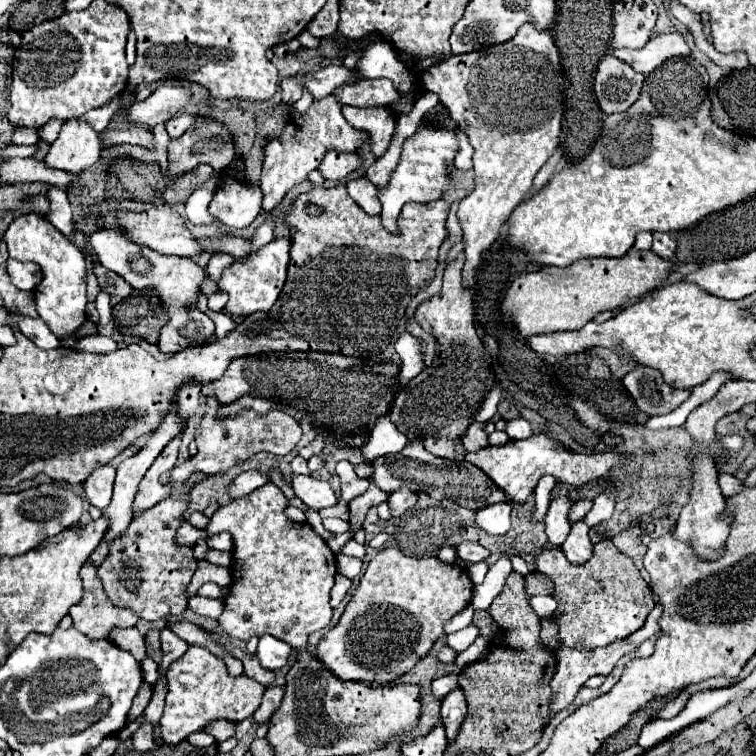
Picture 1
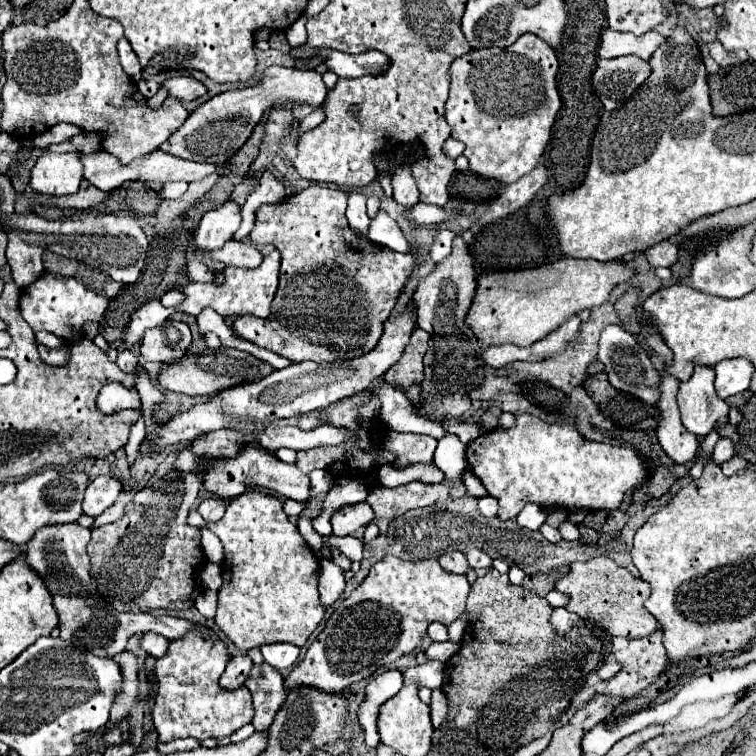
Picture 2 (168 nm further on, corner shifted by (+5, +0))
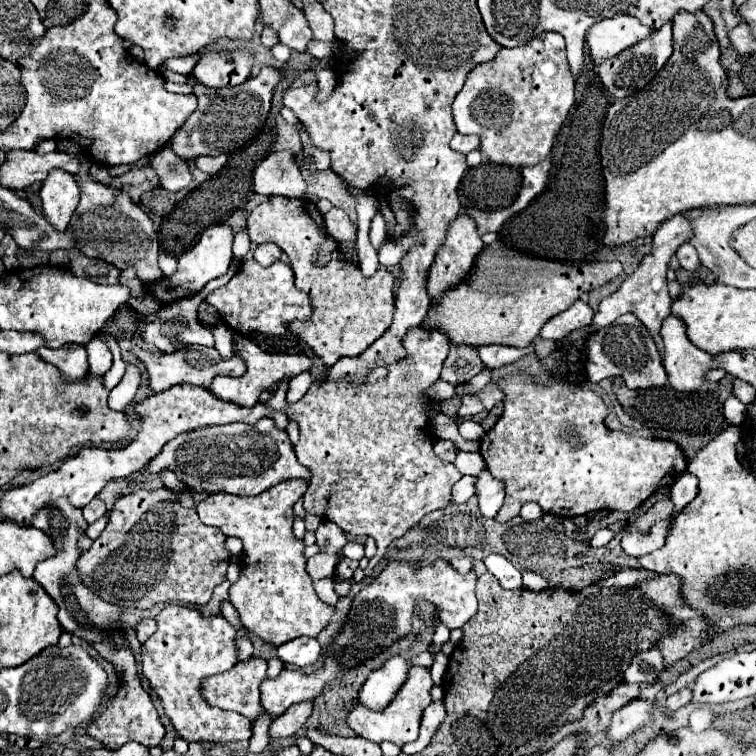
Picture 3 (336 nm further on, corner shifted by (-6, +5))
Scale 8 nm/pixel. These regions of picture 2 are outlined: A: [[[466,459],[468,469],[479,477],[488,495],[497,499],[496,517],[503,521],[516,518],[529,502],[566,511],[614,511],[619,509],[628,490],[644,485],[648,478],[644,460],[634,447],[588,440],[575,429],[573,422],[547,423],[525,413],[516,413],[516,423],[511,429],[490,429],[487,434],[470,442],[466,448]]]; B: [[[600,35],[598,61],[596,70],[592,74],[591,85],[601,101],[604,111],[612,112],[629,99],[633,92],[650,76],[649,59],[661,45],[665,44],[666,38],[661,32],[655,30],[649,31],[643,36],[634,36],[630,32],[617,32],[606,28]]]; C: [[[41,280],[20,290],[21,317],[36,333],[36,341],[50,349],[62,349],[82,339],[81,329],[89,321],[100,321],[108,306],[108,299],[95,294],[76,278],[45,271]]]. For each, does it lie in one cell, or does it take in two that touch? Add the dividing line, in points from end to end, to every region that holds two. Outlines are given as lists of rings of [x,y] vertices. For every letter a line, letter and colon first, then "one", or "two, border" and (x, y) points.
A: one
B: two, border (598, 59), (620, 55), (636, 55), (648, 61)
C: two, border (36, 333), (40, 330), (46, 330), (69, 343)

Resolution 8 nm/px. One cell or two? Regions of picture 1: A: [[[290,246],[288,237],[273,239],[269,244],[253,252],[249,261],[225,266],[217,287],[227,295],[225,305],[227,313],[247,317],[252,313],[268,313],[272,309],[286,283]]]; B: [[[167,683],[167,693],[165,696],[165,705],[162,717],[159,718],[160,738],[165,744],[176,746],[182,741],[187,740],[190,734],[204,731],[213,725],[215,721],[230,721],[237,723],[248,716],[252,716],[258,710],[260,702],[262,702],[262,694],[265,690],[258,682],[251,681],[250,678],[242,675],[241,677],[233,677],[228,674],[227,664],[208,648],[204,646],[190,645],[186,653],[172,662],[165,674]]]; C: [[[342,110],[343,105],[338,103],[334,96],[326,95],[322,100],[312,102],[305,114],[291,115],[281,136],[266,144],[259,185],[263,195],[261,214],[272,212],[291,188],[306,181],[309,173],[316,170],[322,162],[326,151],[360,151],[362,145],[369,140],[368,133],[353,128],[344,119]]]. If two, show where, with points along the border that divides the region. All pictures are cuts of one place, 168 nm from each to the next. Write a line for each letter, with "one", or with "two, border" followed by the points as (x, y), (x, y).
A: one
B: one
C: one

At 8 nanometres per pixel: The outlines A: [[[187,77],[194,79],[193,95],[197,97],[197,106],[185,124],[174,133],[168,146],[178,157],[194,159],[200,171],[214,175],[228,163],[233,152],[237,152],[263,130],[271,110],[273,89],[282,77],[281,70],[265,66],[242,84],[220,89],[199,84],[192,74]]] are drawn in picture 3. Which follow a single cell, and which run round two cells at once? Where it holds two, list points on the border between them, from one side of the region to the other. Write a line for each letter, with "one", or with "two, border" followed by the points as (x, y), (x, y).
A: two, border (229, 155), (227, 153), (201, 155), (195, 160)

